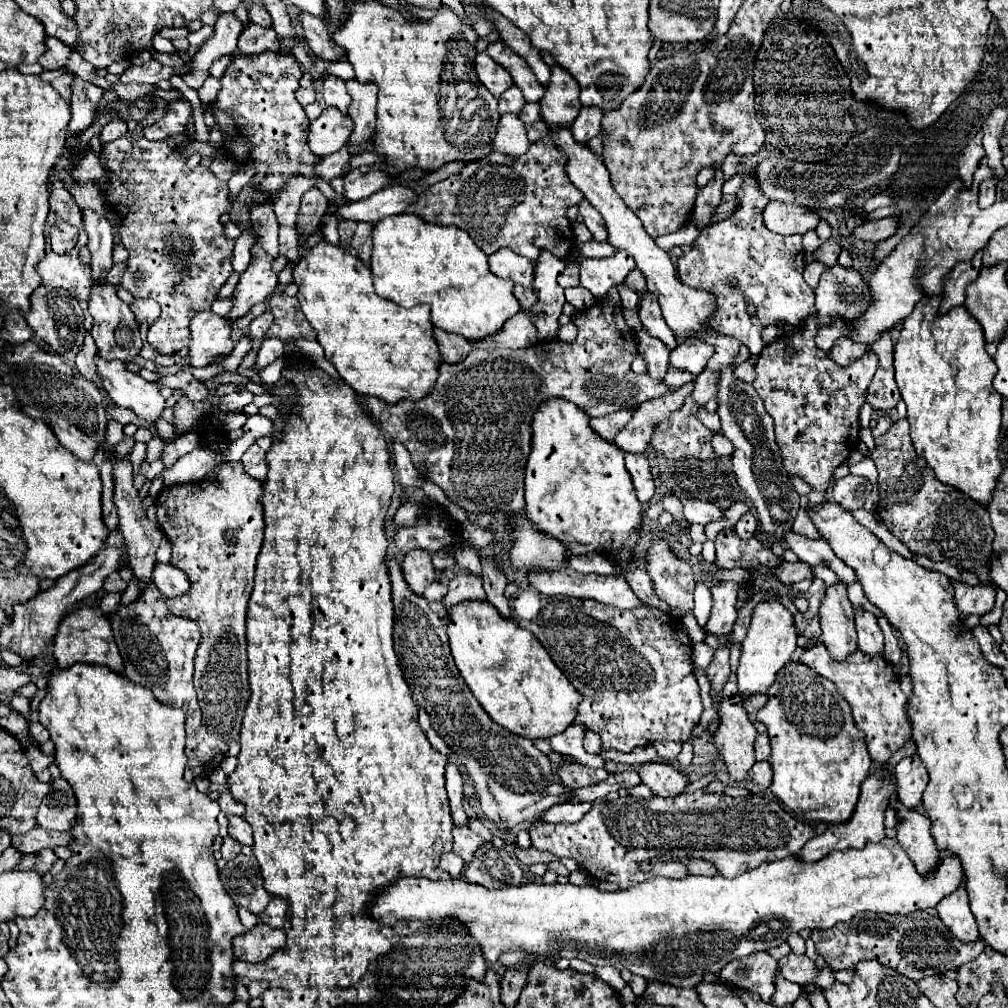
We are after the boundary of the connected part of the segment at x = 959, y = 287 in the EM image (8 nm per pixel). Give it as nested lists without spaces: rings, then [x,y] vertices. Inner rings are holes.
[[[983,249],[975,253],[975,257],[967,263],[957,263],[953,267],[953,271],[945,277],[943,283],[943,301],[941,301],[941,311],[949,311],[951,307],[963,305],[965,301],[965,287],[969,283],[973,283],[977,279],[977,275],[981,273],[981,259],[983,259]]]

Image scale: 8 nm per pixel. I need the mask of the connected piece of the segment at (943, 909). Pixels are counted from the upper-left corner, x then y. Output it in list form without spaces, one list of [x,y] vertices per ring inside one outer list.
[[[961,885],[957,891],[953,891],[951,895],[945,897],[945,901],[941,901],[941,905],[935,907],[939,919],[943,921],[943,925],[961,941],[975,941],[979,939],[977,933],[977,923],[975,917],[969,909],[969,899],[967,899],[967,891]]]

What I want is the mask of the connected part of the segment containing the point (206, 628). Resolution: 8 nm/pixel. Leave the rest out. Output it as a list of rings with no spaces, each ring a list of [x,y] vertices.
[[[221,461],[215,465],[213,473],[215,479],[169,487],[169,491],[177,491],[181,511],[157,511],[157,521],[173,545],[170,562],[177,565],[175,561],[191,559],[191,563],[177,565],[187,573],[191,587],[185,595],[167,599],[167,609],[173,615],[197,621],[201,629],[193,685],[203,711],[203,725],[207,725],[211,735],[223,741],[235,741],[239,739],[243,711],[251,695],[249,683],[243,681],[247,677],[245,617],[253,591],[253,567],[265,529],[259,501],[263,481],[245,475],[241,461]]]

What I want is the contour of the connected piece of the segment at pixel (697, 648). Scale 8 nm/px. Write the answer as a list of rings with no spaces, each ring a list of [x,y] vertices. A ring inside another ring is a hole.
[[[693,643],[693,663],[705,671],[713,659],[713,651],[707,643]]]

